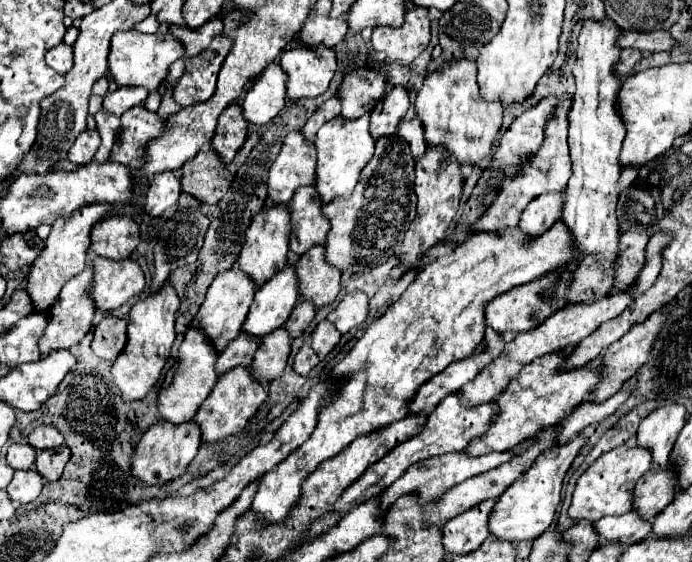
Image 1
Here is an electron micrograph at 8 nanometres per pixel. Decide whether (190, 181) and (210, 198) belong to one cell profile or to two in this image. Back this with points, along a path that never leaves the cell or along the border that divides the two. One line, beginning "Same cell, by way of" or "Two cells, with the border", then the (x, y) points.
Same cell, by way of (201, 187)

